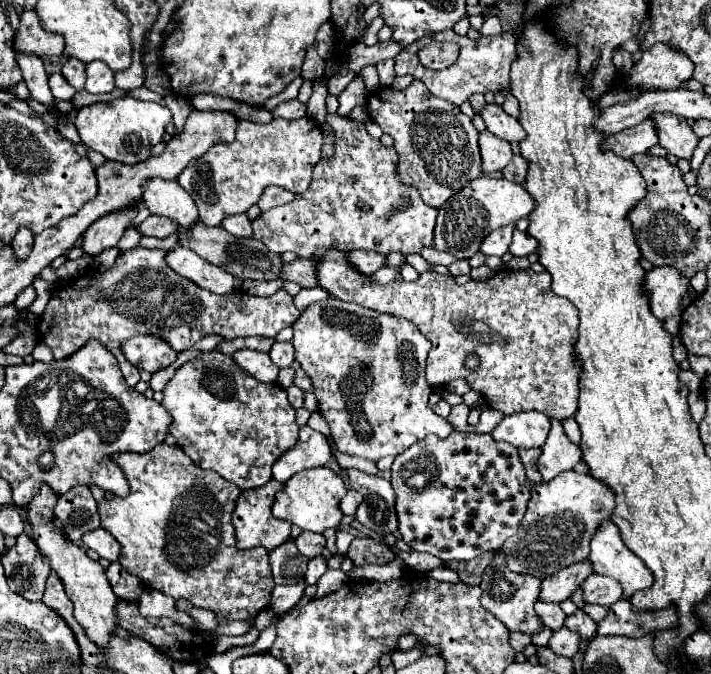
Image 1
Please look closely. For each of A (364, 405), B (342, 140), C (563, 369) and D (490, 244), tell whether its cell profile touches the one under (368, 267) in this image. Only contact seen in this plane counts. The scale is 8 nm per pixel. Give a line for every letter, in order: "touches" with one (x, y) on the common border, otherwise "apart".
A: apart
B: touches (369, 249)
C: touches (356, 266)
D: apart

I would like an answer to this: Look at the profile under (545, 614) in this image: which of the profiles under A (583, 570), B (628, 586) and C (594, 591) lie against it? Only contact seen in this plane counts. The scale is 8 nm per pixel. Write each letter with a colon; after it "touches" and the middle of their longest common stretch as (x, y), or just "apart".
A: touches (549, 601)
B: apart
C: apart

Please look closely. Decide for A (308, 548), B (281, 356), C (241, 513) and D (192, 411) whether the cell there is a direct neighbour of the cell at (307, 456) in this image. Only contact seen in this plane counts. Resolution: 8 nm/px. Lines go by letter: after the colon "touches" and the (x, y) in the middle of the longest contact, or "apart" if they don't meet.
A: apart
B: apart
C: touches (278, 480)
D: touches (284, 452)

